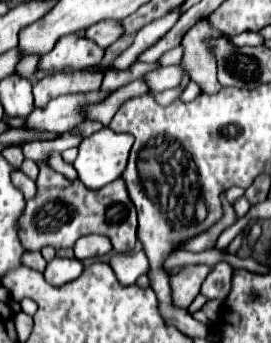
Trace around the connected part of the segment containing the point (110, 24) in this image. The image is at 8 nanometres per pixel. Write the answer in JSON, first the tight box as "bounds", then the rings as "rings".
{"bounds":[85,21,123,49],"rings":[[[99,21],[95,25],[91,25],[85,31],[85,37],[95,41],[101,49],[107,49],[111,43],[115,43],[119,37],[123,35],[123,29],[119,27],[117,21]]]}

